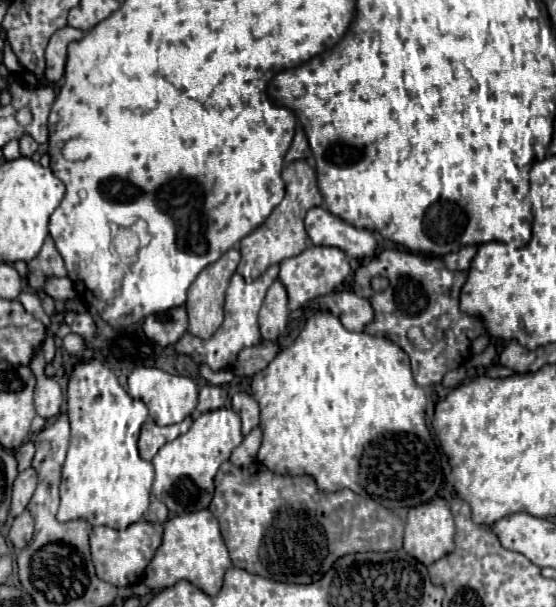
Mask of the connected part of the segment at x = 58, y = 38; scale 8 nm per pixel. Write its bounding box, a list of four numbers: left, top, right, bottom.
[45,26,83,82]

